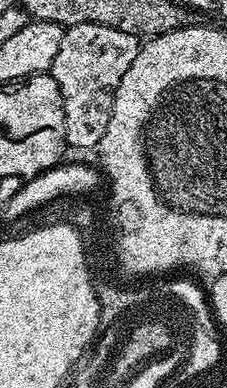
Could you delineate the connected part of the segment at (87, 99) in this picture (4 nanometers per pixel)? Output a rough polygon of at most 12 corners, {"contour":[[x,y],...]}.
{"contour":[[65,28],[51,75],[65,142],[96,149],[142,41]]}

